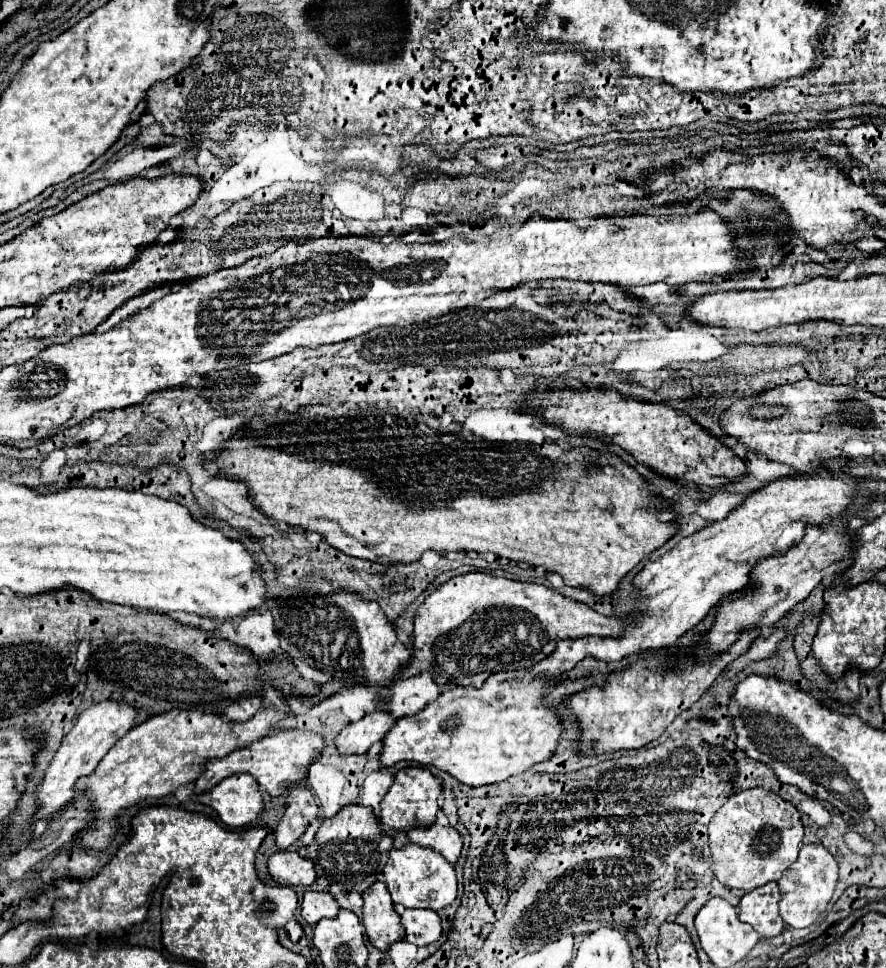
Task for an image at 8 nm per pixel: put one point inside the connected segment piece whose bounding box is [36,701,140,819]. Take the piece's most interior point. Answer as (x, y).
(100, 726)

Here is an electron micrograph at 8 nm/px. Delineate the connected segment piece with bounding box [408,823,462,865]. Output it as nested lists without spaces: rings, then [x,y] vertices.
[[[440,823],[428,825],[428,827],[410,827],[408,837],[416,845],[432,847],[434,851],[442,853],[448,863],[456,863],[462,851],[462,837],[454,827],[444,827]]]

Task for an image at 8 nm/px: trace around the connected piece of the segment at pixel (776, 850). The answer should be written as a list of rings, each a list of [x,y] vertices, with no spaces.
[[[760,787],[732,795],[712,817],[708,831],[712,873],[726,887],[742,889],[746,893],[770,881],[778,881],[796,861],[804,837],[798,809],[780,795]]]

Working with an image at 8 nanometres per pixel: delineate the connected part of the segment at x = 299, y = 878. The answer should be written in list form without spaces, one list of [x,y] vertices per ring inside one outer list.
[[[280,851],[268,859],[268,871],[280,885],[310,887],[316,881],[314,863],[296,851]]]

